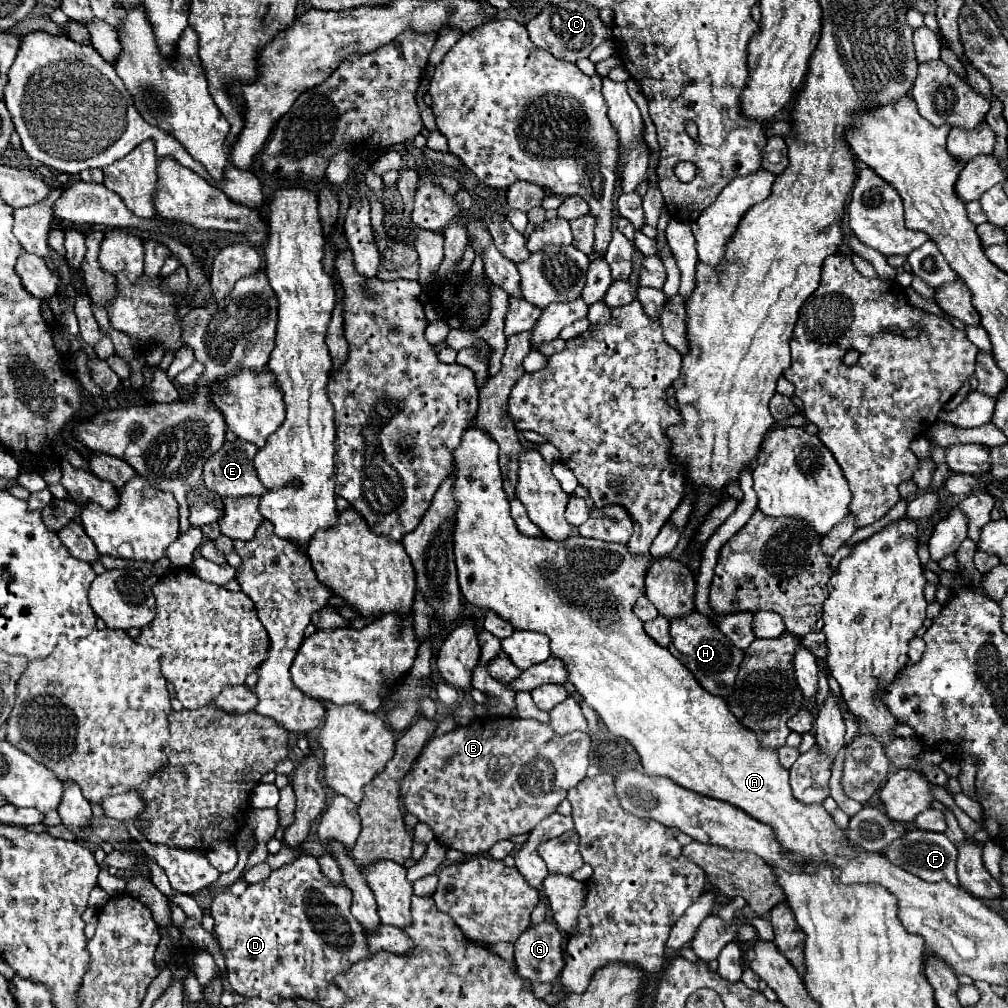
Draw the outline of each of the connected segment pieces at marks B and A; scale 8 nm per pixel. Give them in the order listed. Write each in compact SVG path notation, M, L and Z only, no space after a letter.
M484 716L484 718L474 718L468 726L460 726L454 728L452 732L446 732L444 736L434 736L428 740L428 744L424 746L424 750L420 752L420 756L416 758L412 770L400 780L400 798L402 798L402 806L406 812L414 814L422 824L428 824L434 830L436 840L446 846L446 848L454 848L460 850L464 854L470 856L484 856L496 842L500 840L510 840L518 834L528 834L534 830L536 824L540 824L544 818L548 818L550 814L556 812L558 804L566 798L568 788L576 786L584 776L586 770L590 766L590 736L586 732L572 732L572 734L556 734L552 732L550 724L542 724L538 720L524 720L524 718L500 718L500 716Z
M470 428L466 432L466 436L462 438L462 444L454 450L454 460L452 460L452 470L450 474L454 476L454 486L452 486L452 496L454 500L458 502L458 510L456 510L456 526L454 526L454 556L456 556L456 568L458 568L458 582L460 582L460 590L464 594L464 598L472 604L472 606L478 606L478 608L486 608L486 610L494 610L496 614L500 614L504 620L510 620L510 624L516 628L516 630L532 630L532 632L540 632L540 634L546 634L550 638L550 650L552 650L552 656L564 660L564 666L566 666L566 672L568 672L568 682L574 684L576 692L584 698L584 702L594 710L598 712L600 720L606 724L606 728L614 734L614 736L622 736L626 738L634 748L636 752L640 754L642 758L642 766L644 766L644 772L648 776L666 776L670 780L674 780L678 786L686 788L686 790L692 790L692 792L698 792L698 794L704 794L704 796L710 796L710 798L718 798L718 800L724 800L724 802L730 802L738 808L742 808L744 812L748 812L750 816L758 818L760 822L764 824L770 824L778 836L778 840L782 842L782 846L790 852L790 856L794 860L802 860L802 862L808 862L808 860L830 860L830 856L834 854L844 854L844 856L852 856L850 848L844 848L848 844L846 836L844 836L844 830L840 830L832 816L824 810L822 804L816 804L816 806L810 806L806 808L804 804L798 804L790 792L790 784L788 784L788 770L784 770L778 762L778 754L776 750L766 750L766 748L760 748L756 738L754 738L754 732L750 732L748 728L744 728L736 718L734 714L730 712L728 704L724 698L720 696L714 696L710 692L706 692L694 678L694 674L680 662L676 660L668 648L662 648L658 646L642 628L642 622L634 616L632 608L636 604L636 600L644 594L644 576L646 576L646 570L650 564L646 564L646 560L634 560L634 556L630 556L628 552L628 546L624 544L610 544L610 542L598 542L598 540L590 540L590 538L582 538L582 536L570 536L566 540L560 540L560 542L554 542L554 540L544 540L544 538L528 538L524 534L518 532L516 528L516 522L512 520L510 516L510 502L508 502L508 496L502 488L502 474L500 474L500 468L498 468L498 446L494 444L494 440L490 440L488 436L484 436L484 432L478 432L478 428Z

